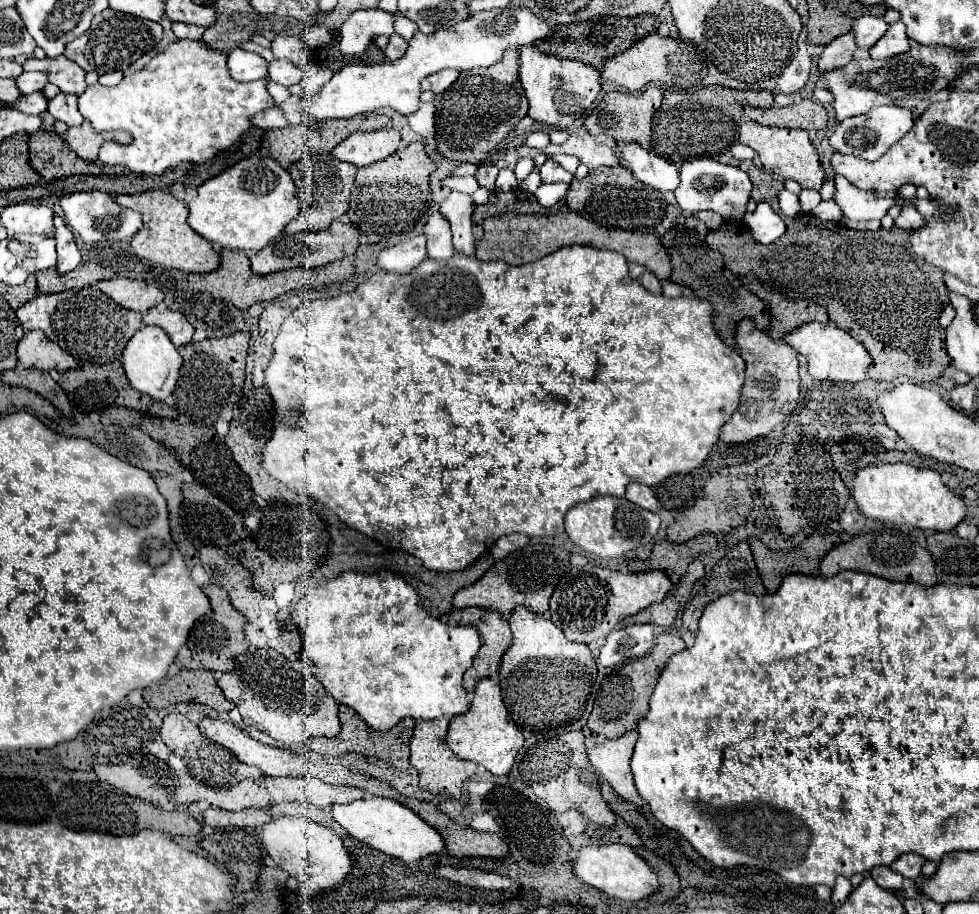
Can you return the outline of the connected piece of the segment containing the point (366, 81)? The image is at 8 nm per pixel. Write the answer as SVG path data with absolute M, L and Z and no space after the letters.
M508 5L502 9L480 11L472 13L468 19L448 27L438 29L430 35L420 31L408 41L408 51L404 57L386 63L372 63L372 65L346 65L342 71L334 73L334 77L322 87L322 91L314 99L302 99L300 113L308 119L328 121L328 119L350 119L360 113L378 111L380 107L392 107L402 115L408 115L418 109L420 97L420 83L424 77L442 71L442 69L476 69L476 67L490 67L508 49L518 49L522 45L536 43L538 39L546 39L552 35L548 23L534 15L528 7L514 7Z

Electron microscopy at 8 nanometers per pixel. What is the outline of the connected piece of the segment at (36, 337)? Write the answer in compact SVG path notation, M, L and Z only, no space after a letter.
M28 331L20 339L16 355L20 365L26 369L68 371L78 367L78 361L70 353L62 351L60 345L54 345L52 341L48 341L40 331Z

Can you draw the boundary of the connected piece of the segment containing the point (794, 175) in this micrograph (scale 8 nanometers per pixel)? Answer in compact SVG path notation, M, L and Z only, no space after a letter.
M740 121L740 143L752 147L768 173L778 173L784 179L794 179L804 189L820 189L824 183L824 169L818 161L818 153L802 129L778 129L762 127L754 121Z

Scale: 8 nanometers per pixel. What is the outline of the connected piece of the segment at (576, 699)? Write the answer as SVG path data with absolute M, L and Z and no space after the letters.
M516 607L508 623L512 629L512 645L506 649L500 663L500 689L512 721L516 721L524 735L586 733L586 717L592 709L592 689L596 689L596 667L600 667L596 655L588 645L568 641L550 619L524 607Z

